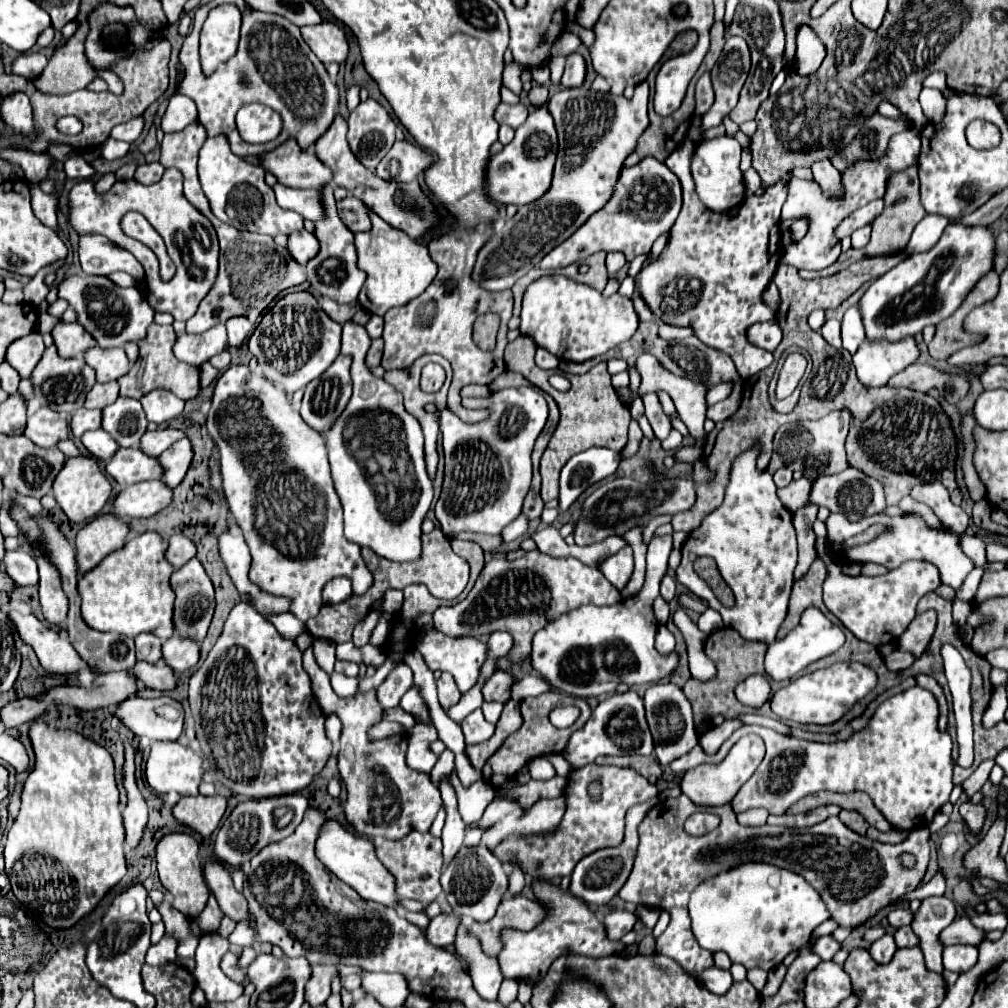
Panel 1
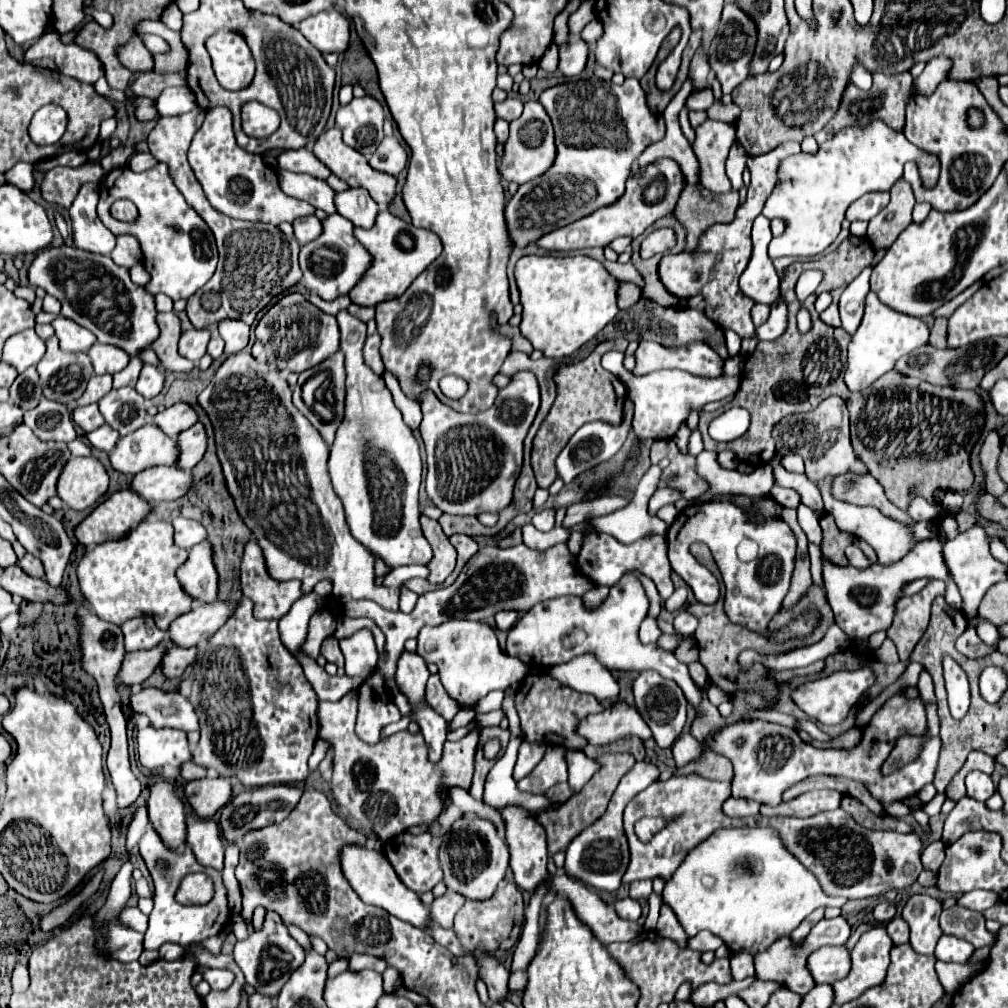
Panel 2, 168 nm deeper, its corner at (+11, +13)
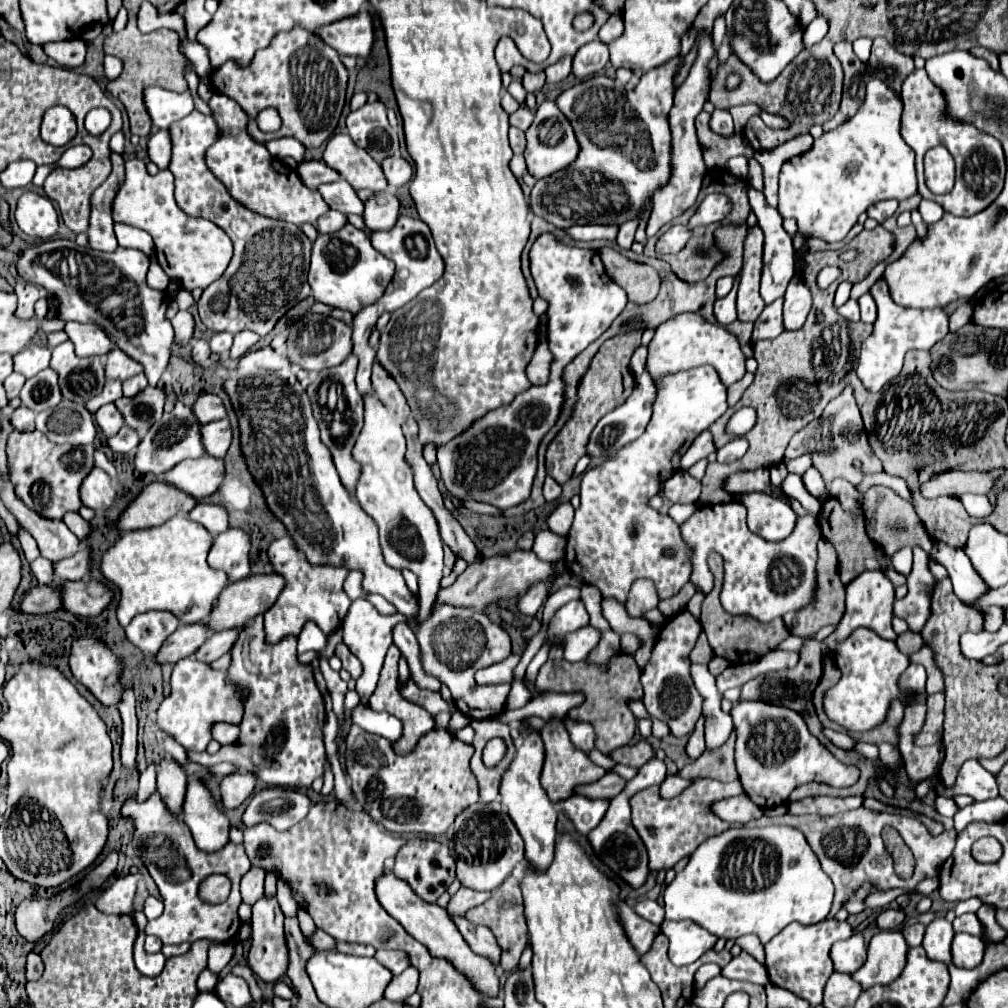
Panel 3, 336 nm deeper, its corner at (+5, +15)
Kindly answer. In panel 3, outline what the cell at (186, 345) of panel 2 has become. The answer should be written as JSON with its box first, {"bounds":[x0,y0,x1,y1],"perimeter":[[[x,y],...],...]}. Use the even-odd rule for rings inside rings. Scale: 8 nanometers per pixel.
{"bounds":[192,340,210,366],"perimeter":[[[194,340],[192,346],[194,346],[194,348],[192,348],[192,360],[194,360],[198,366],[206,364],[208,358],[210,358],[210,346],[208,346],[208,340]]]}

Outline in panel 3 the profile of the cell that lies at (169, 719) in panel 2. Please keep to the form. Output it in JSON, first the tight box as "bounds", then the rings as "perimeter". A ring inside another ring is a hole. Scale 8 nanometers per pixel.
{"bounds":[212,724,240,746],"perimeter":[[[216,724],[212,730],[214,740],[218,740],[222,746],[224,744],[236,744],[238,736],[240,736],[240,728],[232,726],[232,724]]]}

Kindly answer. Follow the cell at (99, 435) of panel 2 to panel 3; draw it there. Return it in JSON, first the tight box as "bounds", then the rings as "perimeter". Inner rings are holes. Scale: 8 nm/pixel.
{"bounds":[108,426,140,452],"perimeter":[[[124,426],[116,436],[108,438],[108,446],[114,452],[132,452],[132,450],[136,450],[138,444],[140,444],[140,436],[130,426]]]}

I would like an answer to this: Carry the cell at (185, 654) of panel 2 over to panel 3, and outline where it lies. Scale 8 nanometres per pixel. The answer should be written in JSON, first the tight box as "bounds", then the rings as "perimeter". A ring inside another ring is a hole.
{"bounds":[196,626,246,662],"perimeter":[[[246,626],[232,628],[232,630],[222,630],[222,632],[214,632],[206,640],[206,644],[196,652],[196,658],[200,662],[214,662],[214,660],[218,660],[226,652],[230,652],[230,648],[234,646],[234,640],[238,640],[238,634],[242,632],[242,628],[246,628]]]}

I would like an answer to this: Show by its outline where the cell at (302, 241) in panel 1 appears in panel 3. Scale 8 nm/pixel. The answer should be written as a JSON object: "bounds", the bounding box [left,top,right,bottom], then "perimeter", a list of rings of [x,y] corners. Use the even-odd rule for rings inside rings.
{"bounds":[318,210,348,234],"perimeter":[[[330,210],[326,216],[322,216],[322,220],[318,220],[318,230],[320,230],[320,234],[336,232],[336,230],[340,230],[344,224],[348,224],[346,214],[336,212],[336,210]]]}

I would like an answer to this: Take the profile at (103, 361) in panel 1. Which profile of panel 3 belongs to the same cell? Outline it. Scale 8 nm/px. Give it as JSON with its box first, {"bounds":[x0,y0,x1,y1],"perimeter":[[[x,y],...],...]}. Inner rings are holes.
{"bounds":[106,348,142,382],"perimeter":[[[114,348],[106,356],[106,378],[108,380],[120,380],[122,382],[122,380],[128,380],[140,372],[142,372],[142,366],[118,348]]]}

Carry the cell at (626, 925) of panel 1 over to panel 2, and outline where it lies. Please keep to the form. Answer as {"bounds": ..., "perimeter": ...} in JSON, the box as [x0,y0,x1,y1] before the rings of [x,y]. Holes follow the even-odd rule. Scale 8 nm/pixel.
{"bounds":[614,898,640,920],"perimeter":[[[624,898],[624,900],[616,900],[614,902],[614,910],[616,914],[620,914],[620,918],[624,920],[638,920],[640,918],[640,904],[632,898]]]}

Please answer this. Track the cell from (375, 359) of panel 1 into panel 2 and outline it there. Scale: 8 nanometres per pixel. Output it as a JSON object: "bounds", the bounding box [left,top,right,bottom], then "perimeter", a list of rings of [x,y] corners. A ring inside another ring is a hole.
{"bounds":[364,334,384,376],"perimeter":[[[378,334],[368,336],[368,338],[366,338],[366,344],[364,344],[364,360],[366,360],[366,364],[368,364],[376,374],[382,376],[384,364],[382,364],[382,360],[380,360],[378,346],[380,346],[380,336],[378,336]]]}

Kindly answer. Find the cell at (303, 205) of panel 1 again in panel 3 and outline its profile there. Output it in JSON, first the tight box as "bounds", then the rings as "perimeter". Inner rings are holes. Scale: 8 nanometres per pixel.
{"bounds":[318,180,364,214],"perimeter":[[[338,180],[332,184],[322,184],[318,188],[322,198],[332,210],[344,212],[344,214],[362,214],[364,212],[364,202],[358,198],[354,188],[346,180]]]}

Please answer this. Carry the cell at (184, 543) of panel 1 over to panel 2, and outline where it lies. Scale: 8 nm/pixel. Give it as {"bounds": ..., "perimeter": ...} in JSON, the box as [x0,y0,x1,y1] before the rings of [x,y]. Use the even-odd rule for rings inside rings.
{"bounds":[172,518,206,548],"perimeter":[[[176,518],[172,520],[174,526],[174,542],[180,548],[192,548],[194,544],[202,542],[206,538],[206,530],[200,522],[190,520],[190,518]]]}

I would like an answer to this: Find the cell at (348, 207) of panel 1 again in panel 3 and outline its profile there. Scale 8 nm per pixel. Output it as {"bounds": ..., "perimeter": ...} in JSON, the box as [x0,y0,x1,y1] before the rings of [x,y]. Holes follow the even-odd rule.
{"bounds":[364,192,400,230],"perimeter":[[[380,192],[366,202],[364,220],[370,230],[390,230],[400,216],[400,202],[392,192]]]}

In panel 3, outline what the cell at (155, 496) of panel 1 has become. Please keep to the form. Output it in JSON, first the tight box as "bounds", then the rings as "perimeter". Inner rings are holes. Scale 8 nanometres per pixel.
{"bounds":[164,456,224,500],"perimeter":[[[202,456],[198,460],[184,460],[164,474],[164,480],[194,498],[202,500],[212,496],[222,486],[224,460],[214,456]]]}

